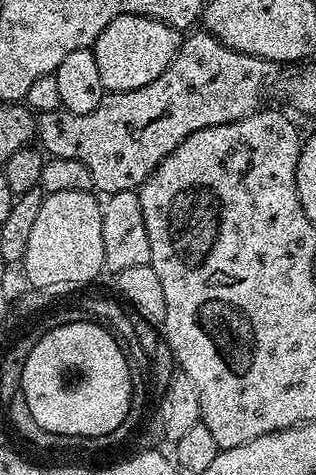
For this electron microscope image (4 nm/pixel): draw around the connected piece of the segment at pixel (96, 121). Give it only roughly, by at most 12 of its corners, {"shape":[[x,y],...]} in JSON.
{"shape":[[189,33],[158,80],[41,117],[101,195],[262,106],[269,62]]}

